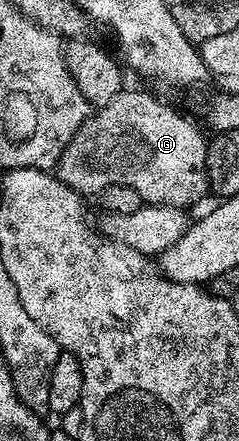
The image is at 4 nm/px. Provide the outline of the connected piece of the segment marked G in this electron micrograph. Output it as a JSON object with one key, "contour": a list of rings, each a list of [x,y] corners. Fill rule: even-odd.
{"contour":[[[128,89],[117,93],[111,103],[100,106],[79,127],[79,131],[75,131],[57,159],[55,175],[82,195],[99,195],[103,187],[123,183],[123,187],[135,187],[147,205],[174,205],[177,209],[185,209],[203,200],[205,192],[208,194],[211,189],[209,175],[205,171],[206,134],[201,134],[183,114],[176,113],[159,98]]]}

